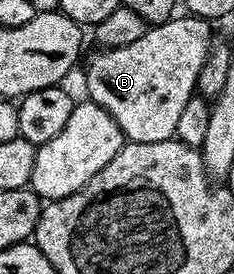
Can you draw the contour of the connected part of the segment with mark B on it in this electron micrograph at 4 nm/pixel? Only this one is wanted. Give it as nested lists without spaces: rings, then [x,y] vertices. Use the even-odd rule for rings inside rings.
[[[173,17],[166,23],[149,26],[145,35],[133,44],[101,50],[88,63],[88,95],[91,102],[104,107],[118,121],[125,140],[134,143],[153,143],[173,138],[178,125],[178,116],[186,109],[186,101],[194,97],[198,73],[214,46],[213,24],[207,19]]]

